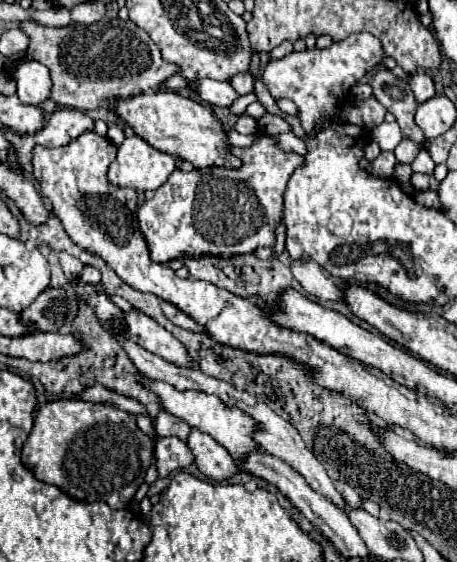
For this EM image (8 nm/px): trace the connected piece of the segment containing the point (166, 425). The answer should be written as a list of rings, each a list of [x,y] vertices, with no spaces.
[[[160,411],[156,415],[154,427],[156,427],[158,437],[178,437],[182,441],[188,441],[188,435],[192,431],[188,423],[184,423],[182,419],[176,419],[174,415],[168,415],[166,411]]]

